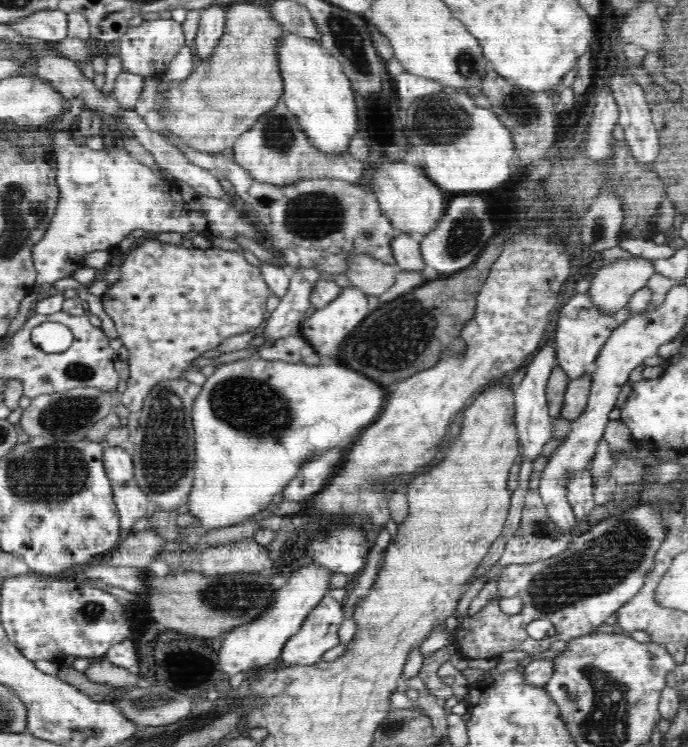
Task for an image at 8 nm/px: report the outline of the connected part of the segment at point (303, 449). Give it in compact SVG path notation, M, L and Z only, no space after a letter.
M255 356L224 363L203 384L193 402L195 440L193 487L188 498L190 514L200 528L228 528L250 520L278 499L299 468L325 450L344 447L382 413L386 392L366 375L334 361L318 366L268 361Z

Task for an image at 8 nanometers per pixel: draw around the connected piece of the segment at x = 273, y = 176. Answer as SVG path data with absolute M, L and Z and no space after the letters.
M283 98L273 110L260 116L248 131L236 139L229 153L239 166L248 170L252 179L276 186L286 186L318 177L355 183L364 176L364 170L366 170L362 161L356 160L350 154L330 160L313 149L308 137L305 137L300 129L296 116L284 105Z

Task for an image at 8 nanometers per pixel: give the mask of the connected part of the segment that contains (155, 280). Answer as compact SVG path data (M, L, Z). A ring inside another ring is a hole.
M146 237L133 245L118 262L120 279L109 285L101 296L106 314L114 321L118 337L128 349L129 379L121 402L131 412L140 412L145 398L163 381L184 378L184 372L195 370L192 362L204 352L216 348L226 338L262 328L266 318L266 299L272 291L260 268L244 259L241 252L222 248L186 248Z

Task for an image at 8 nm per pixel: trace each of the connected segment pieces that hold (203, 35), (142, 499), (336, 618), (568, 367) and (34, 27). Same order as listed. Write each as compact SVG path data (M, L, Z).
M212 5L200 12L197 35L194 38L196 57L210 58L224 34L226 24L224 5Z
M135 483L114 485L113 498L119 510L119 523L123 533L131 532L132 527L142 516L147 516L151 505L148 496Z
M326 595L306 617L303 626L282 649L283 666L310 666L322 659L326 650L340 644L338 631L344 620L343 604Z
M576 293L576 296L570 297L564 308L560 310L553 341L556 347L557 366L566 371L570 382L591 370L594 362L599 358L600 350L607 344L611 334L632 316L634 312L628 305L612 312L602 310L590 293Z
M43 10L23 18L22 21L8 22L12 29L22 36L57 42L68 36L67 13L56 10Z

